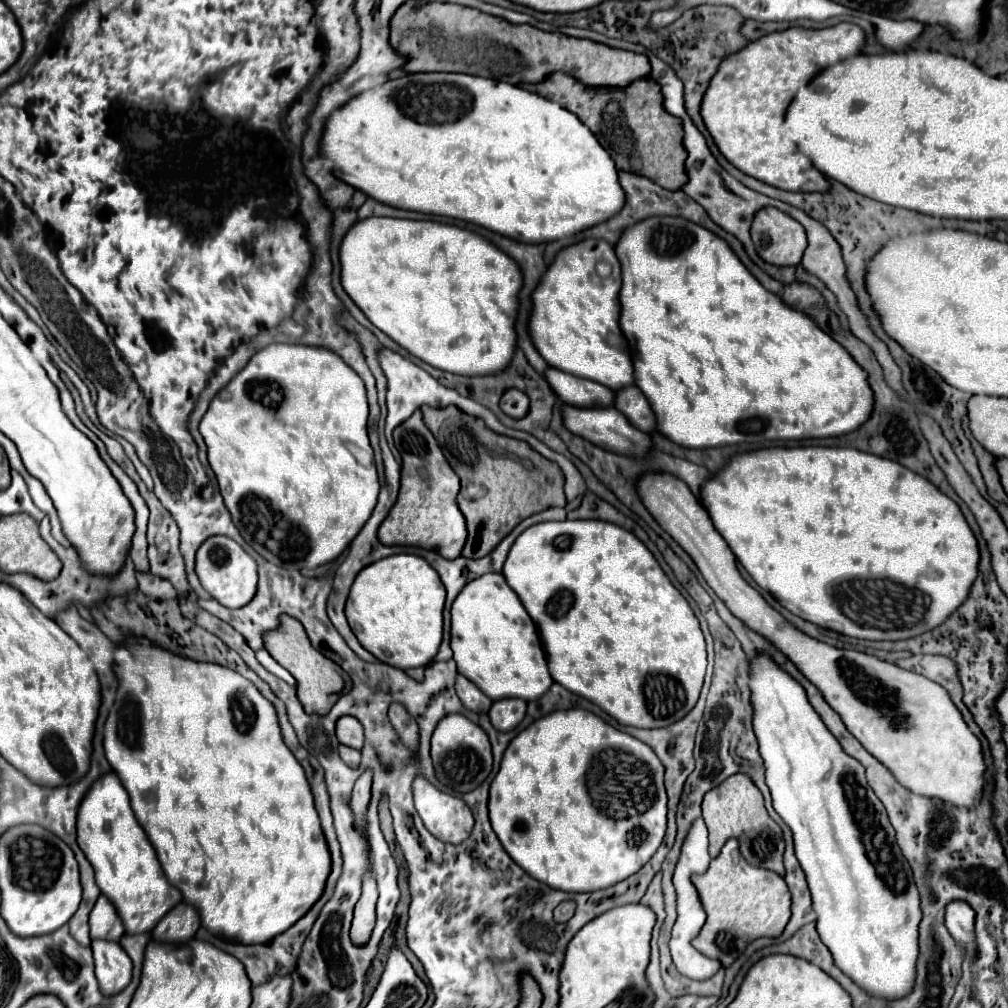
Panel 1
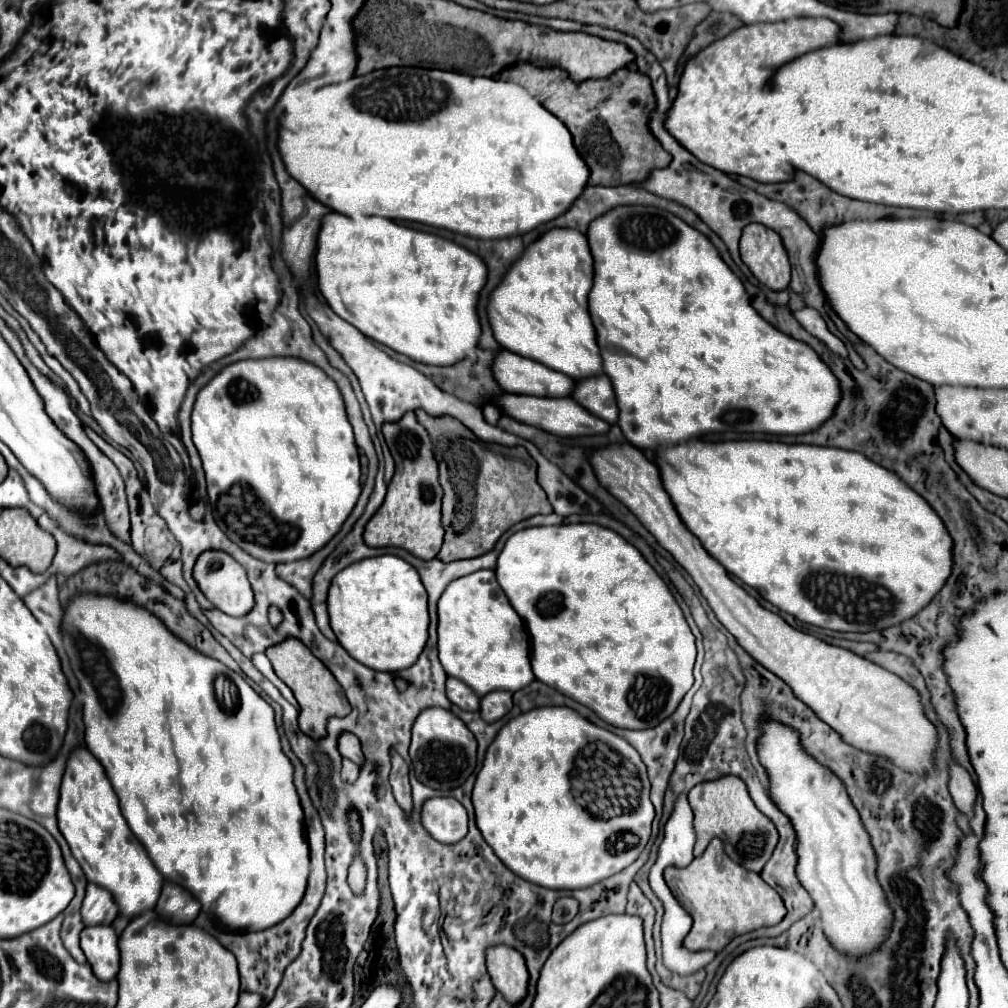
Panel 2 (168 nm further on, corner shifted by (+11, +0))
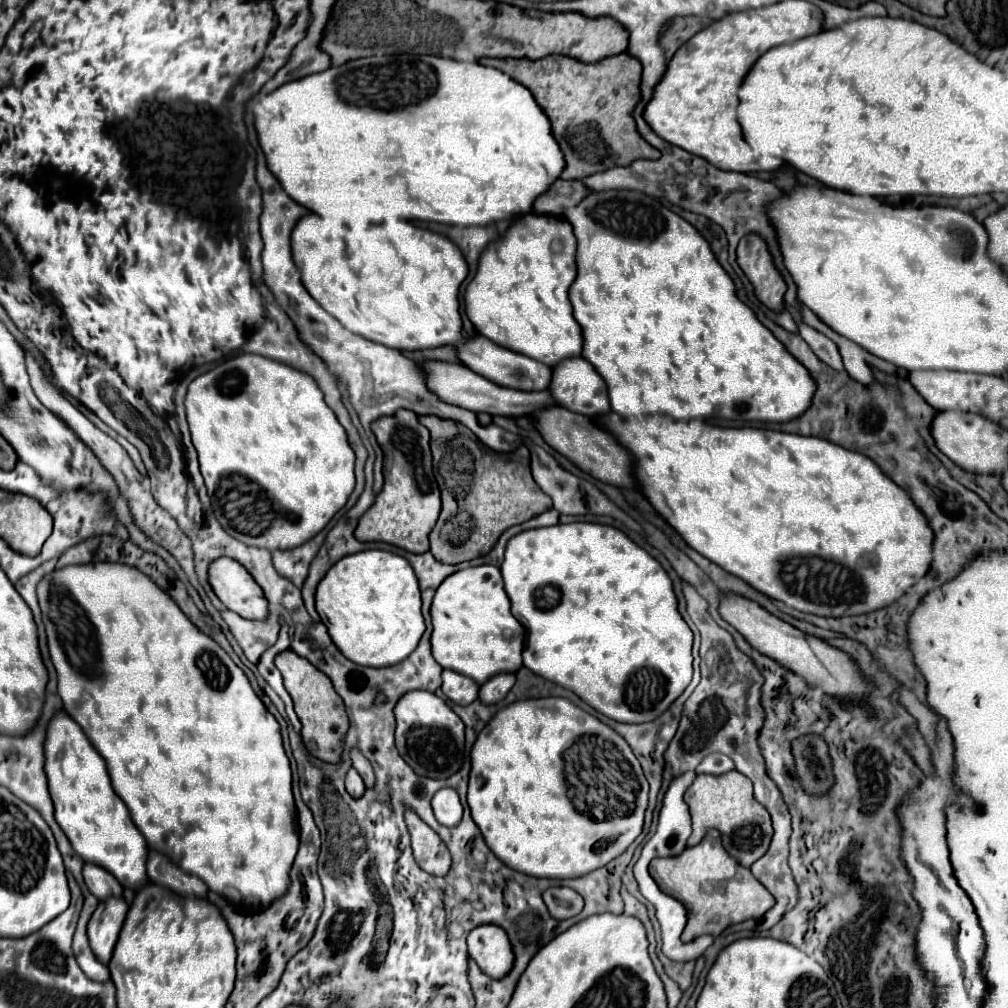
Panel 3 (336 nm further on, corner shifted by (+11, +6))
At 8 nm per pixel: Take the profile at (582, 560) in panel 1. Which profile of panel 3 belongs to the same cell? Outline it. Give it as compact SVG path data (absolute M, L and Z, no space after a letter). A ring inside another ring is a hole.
M567 523L567 525L551 525L551 527L539 527L539 529L527 529L521 531L517 537L509 539L505 549L505 561L501 565L501 575L505 581L505 591L509 589L511 599L511 611L513 615L525 623L527 629L527 645L523 649L523 665L529 667L533 673L573 691L581 701L591 705L595 711L603 713L609 719L625 721L625 723L645 723L657 719L663 711L669 709L669 705L685 691L685 687L691 683L691 645L693 645L693 631L683 621L683 617L677 611L677 597L673 593L673 585L665 569L637 543L633 543L623 531L599 525L599 523Z

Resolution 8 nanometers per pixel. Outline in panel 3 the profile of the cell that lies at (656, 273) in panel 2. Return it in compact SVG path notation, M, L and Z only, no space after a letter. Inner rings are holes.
M597 191L585 197L577 207L567 209L563 215L573 225L577 237L577 279L569 289L569 299L573 303L573 315L583 329L583 357L605 379L609 387L611 409L619 417L637 419L645 415L669 415L675 421L721 417L733 421L785 423L803 415L809 409L809 403L813 399L813 377L809 375L809 371L805 371L805 367L801 367L801 363L797 363L797 359L793 359L793 355L789 355L789 351L785 351L785 345L755 317L755 313L743 301L739 301L733 279L719 265L703 235L683 217L659 205L655 197L639 191Z

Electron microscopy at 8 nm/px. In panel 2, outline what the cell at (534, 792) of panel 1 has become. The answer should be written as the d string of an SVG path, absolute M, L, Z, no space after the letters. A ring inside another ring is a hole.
M539 707L505 723L487 747L483 767L477 773L473 787L473 807L483 839L515 875L547 889L583 889L625 869L647 845L651 837L651 821L655 817L653 803L649 801L649 787L647 769L625 739L593 725L569 707ZM587 743L593 743L593 761L583 761L581 755L575 759Z

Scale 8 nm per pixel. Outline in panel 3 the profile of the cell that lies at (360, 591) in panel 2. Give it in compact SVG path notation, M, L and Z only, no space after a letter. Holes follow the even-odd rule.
M361 551L337 561L317 585L315 607L321 615L321 621L327 625L335 645L347 659L353 659L353 663L357 665L367 667L397 665L403 659L407 659L411 651L415 651L425 631L417 577L413 575L413 569L403 557L389 551Z

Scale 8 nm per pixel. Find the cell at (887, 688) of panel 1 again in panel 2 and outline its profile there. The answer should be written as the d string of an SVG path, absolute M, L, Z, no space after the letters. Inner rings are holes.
M613 443L595 449L589 463L597 481L619 499L645 529L667 549L679 565L693 577L701 595L707 599L719 623L737 639L737 643L755 657L765 669L781 677L819 719L833 727L849 745L875 755L887 755L901 769L925 773L931 767L931 755L937 743L937 731L923 715L919 695L905 681L897 681L893 673L855 655L843 647L829 645L813 635L793 629L777 613L763 609L745 589L727 575L725 567L715 561L679 519L669 495L665 493L659 469L637 447L629 443Z

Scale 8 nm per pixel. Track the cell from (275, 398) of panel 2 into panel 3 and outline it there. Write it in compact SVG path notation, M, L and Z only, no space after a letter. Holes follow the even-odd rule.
M237 355L221 365L217 365L215 369L199 375L195 381L191 381L189 389L187 389L187 397L185 397L185 409L187 409L187 421L189 421L189 429L191 429L191 437L193 437L193 445L199 453L199 465L201 465L201 473L205 477L205 485L209 489L209 497L213 499L213 511L217 521L221 523L221 527L235 539L239 539L245 545L251 547L261 547L267 551L285 551L285 549L293 549L299 547L301 543L309 541L311 537L315 537L319 531L323 531L323 527L333 519L333 515L345 507L349 495L355 489L355 453L351 449L351 445L347 443L347 435L345 429L341 427L341 423L337 423L337 417L333 415L333 411L329 409L329 405L325 403L321 389L317 385L317 381L313 377L309 377L303 371L297 371L295 367L289 367L285 363L261 357L261 355Z

